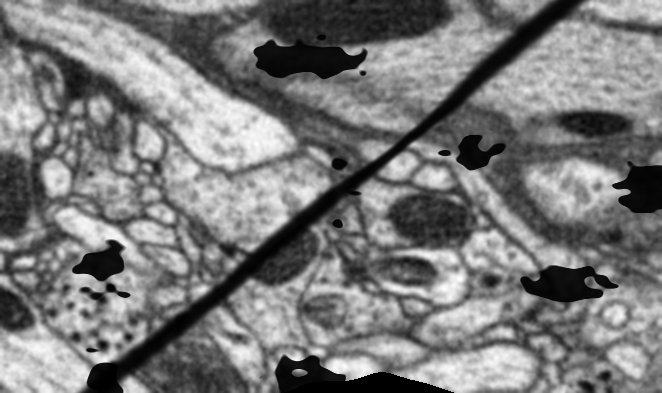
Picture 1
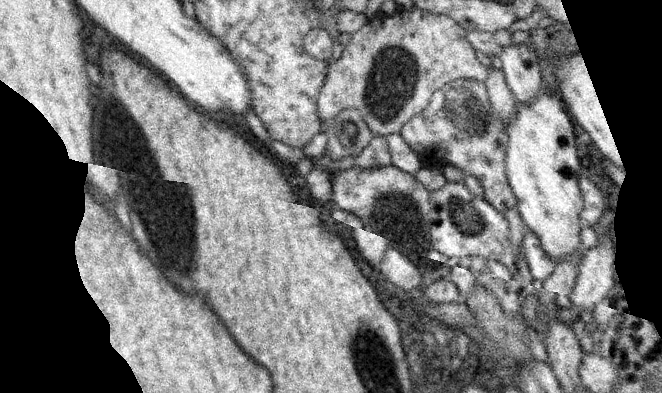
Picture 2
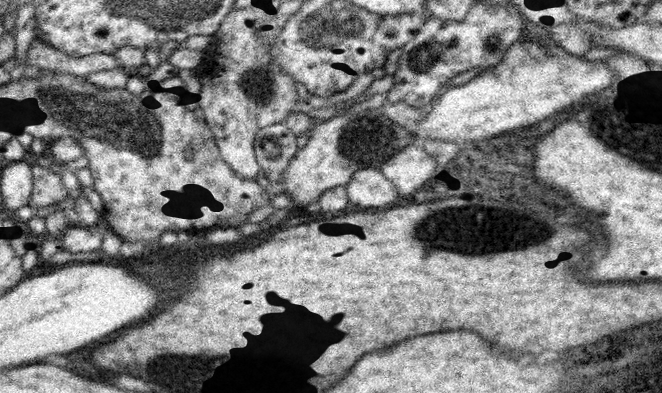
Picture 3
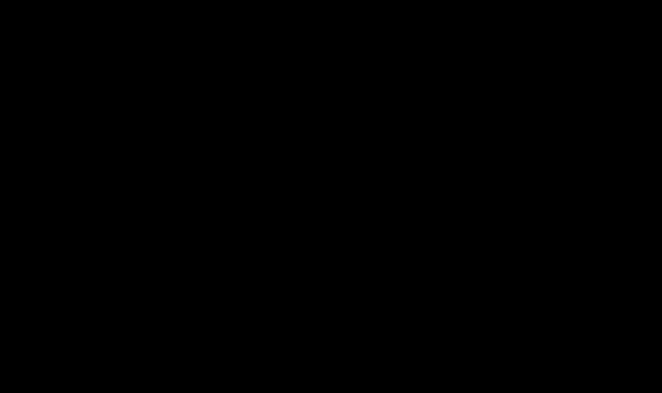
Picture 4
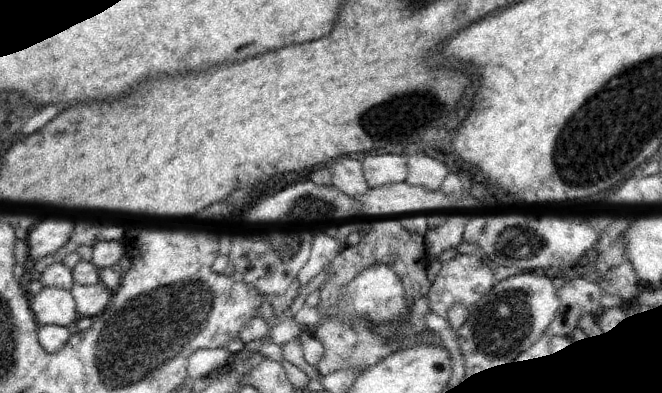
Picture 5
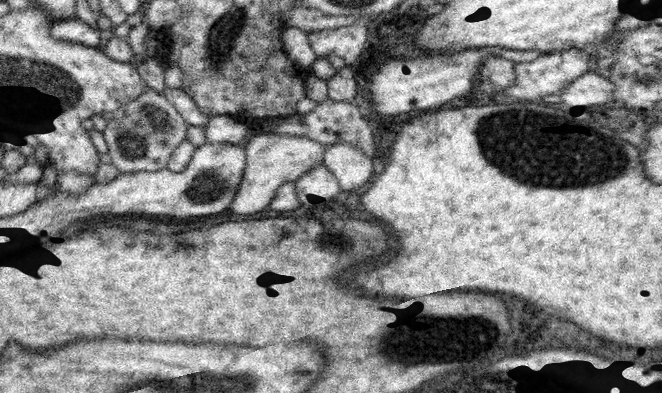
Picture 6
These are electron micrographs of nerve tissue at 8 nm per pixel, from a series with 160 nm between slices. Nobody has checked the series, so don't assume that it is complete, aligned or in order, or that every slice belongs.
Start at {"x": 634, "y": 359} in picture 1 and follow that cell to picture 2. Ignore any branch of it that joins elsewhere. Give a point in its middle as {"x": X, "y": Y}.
{"x": 597, "y": 375}

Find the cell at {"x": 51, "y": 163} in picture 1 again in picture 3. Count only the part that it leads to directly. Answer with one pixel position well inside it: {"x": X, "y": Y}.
{"x": 18, "y": 182}

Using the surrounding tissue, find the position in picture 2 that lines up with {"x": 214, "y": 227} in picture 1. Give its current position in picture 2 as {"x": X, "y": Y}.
{"x": 305, "y": 20}

